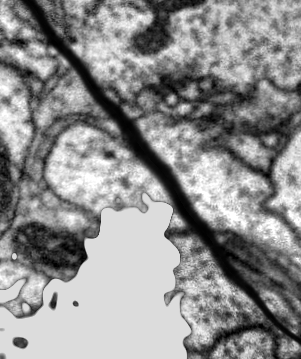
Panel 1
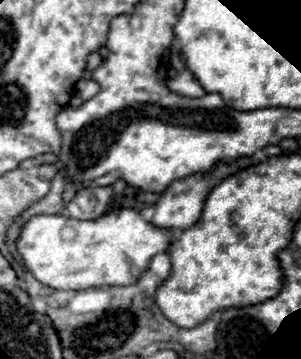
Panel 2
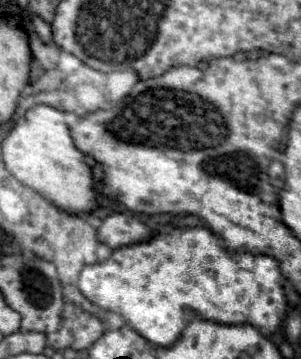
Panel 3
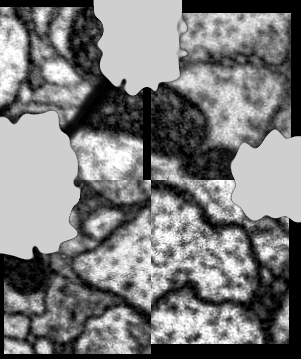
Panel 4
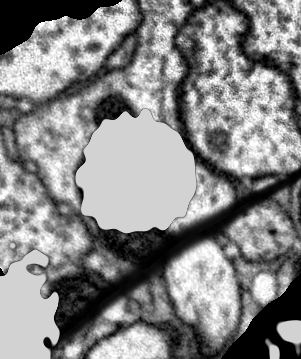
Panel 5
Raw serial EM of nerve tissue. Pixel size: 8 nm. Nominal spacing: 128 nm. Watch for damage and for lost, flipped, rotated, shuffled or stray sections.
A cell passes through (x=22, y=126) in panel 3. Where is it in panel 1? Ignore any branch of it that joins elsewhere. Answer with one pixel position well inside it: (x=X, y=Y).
(x=131, y=189)

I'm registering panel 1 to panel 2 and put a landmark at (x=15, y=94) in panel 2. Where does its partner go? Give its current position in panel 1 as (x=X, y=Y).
(x=141, y=40)

